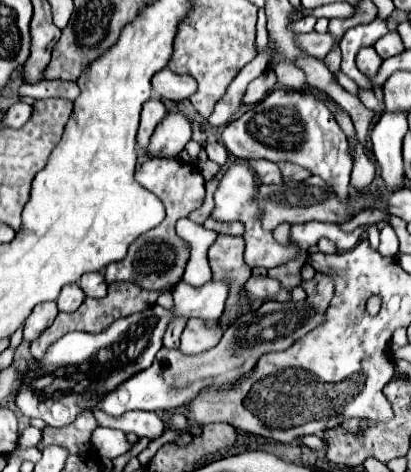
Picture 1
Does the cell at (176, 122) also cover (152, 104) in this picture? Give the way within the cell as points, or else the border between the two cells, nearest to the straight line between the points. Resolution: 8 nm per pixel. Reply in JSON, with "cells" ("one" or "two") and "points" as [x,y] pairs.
{"cells":"two","points":[[144,152],[149,146],[153,131],[155,131],[157,125],[161,123],[169,110]]}

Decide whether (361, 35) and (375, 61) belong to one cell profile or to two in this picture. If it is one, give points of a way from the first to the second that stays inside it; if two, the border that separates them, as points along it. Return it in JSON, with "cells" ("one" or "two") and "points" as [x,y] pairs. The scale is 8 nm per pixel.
{"cells":"two","points":[[370,78],[359,71],[356,64],[356,56],[361,49],[374,47]]}

